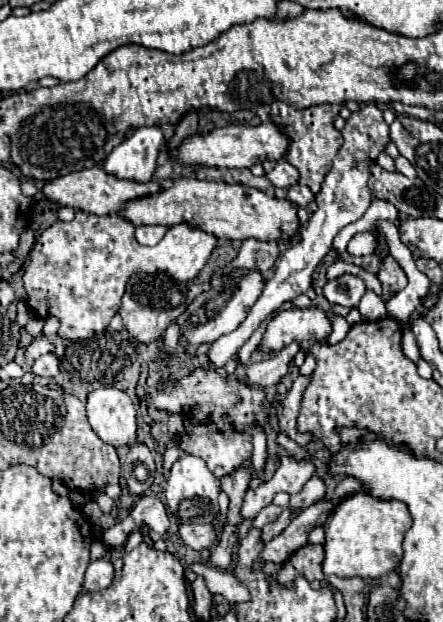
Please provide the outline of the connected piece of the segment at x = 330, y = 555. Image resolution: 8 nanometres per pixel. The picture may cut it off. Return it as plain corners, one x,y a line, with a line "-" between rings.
363,492
347,496
345,500
341,500
337,504
329,522
323,526
323,530
325,530
323,574
327,574
327,576
335,574
339,578
355,578
355,576
359,576
359,578
379,578
383,574
393,572
401,562
403,536
411,528
411,524
413,524
413,518
411,518
407,504
403,504
399,500
377,500
377,498
363,494

